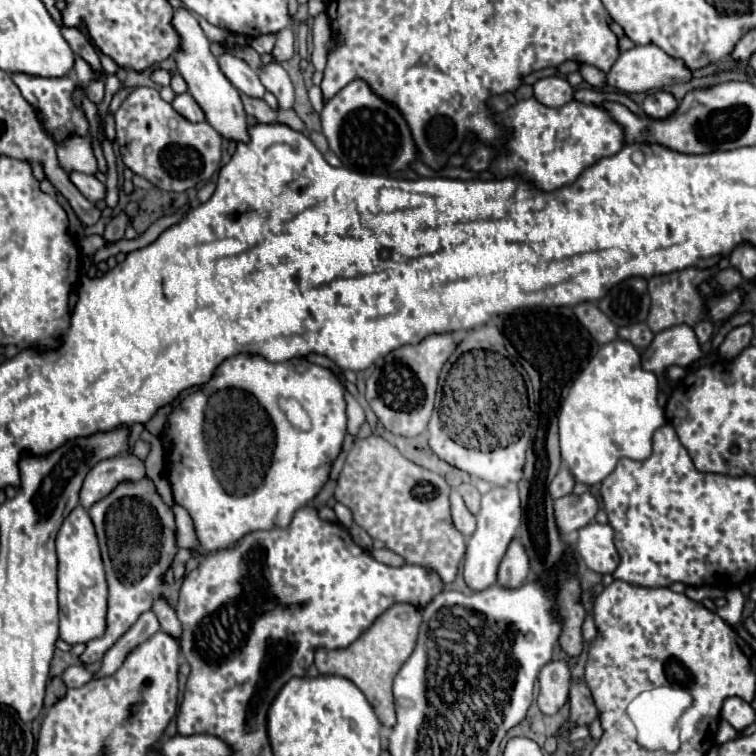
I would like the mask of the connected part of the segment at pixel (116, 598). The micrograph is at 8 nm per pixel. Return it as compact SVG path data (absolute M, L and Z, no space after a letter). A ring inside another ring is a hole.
M149 477L141 481L119 483L107 497L97 501L89 509L89 517L95 525L101 555L107 573L109 585L109 611L107 611L107 631L101 639L87 643L85 653L81 655L83 663L101 661L107 649L137 621L143 611L149 611L155 597L159 597L167 581L165 573L169 571L179 547L175 541L175 515L167 507L161 495L155 489L155 483ZM129 501L131 501L131 535L129 535Z

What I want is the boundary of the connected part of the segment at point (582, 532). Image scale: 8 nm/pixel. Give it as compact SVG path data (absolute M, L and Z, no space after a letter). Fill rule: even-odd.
M591 523L579 529L575 553L579 555L579 559L583 555L583 563L601 575L613 573L619 565L619 553L613 545L611 525Z

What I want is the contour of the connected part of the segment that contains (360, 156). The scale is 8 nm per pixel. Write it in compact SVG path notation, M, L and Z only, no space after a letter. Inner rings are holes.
M351 81L321 111L323 135L343 167L361 173L395 173L415 159L415 145L401 113L381 101L365 81Z

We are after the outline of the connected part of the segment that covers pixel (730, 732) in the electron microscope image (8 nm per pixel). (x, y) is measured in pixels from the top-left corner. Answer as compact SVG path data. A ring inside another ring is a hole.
M721 721L721 723L719 723L719 729L717 729L717 735L715 735L715 741L717 741L719 745L723 745L725 741L731 741L731 739L735 739L735 737L737 737L737 731L735 731L729 723Z

